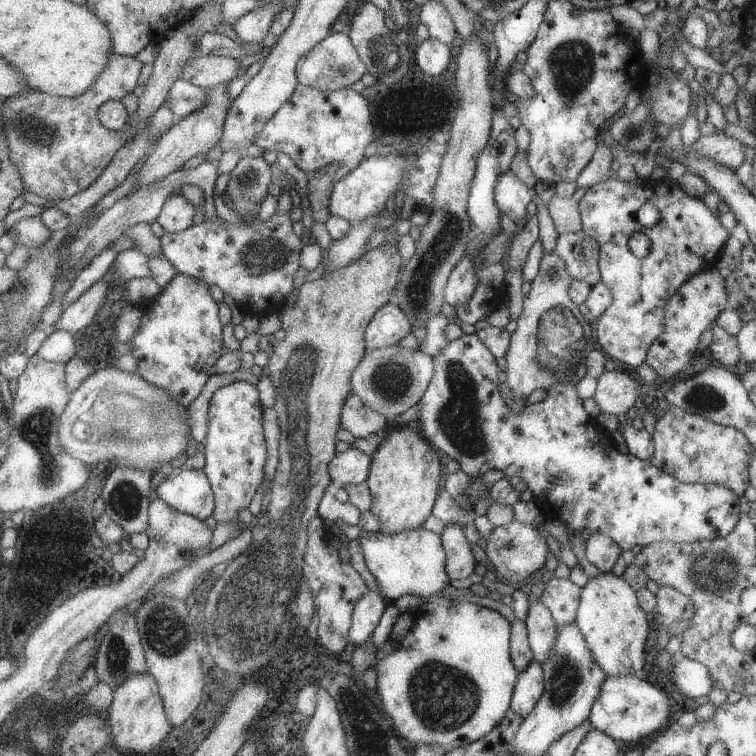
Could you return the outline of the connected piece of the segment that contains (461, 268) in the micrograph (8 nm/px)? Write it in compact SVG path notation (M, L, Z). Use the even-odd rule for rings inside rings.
M463 256L446 279L445 302L452 307L466 302L473 295L477 284L474 261Z

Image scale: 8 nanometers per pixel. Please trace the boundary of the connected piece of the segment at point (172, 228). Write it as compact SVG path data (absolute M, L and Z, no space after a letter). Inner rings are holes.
M181 193L170 195L163 202L156 222L165 233L177 233L193 225L194 211L191 202L187 201Z

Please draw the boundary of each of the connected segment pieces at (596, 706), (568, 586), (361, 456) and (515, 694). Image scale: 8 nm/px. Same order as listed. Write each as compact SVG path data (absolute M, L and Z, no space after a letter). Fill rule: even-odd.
M633 675L606 676L591 705L588 719L593 727L618 743L623 741L625 744L639 744L643 738L666 726L673 709L674 705L665 692L645 679L640 680Z
M551 578L542 591L539 600L549 610L555 626L574 622L579 602L580 588L569 578Z
M349 446L345 452L336 453L335 457L329 462L330 481L339 482L339 484L342 484L342 488L347 484L364 483L370 465L370 456Z
M534 659L517 675L511 695L510 709L521 717L527 716L543 694L544 678L540 663Z

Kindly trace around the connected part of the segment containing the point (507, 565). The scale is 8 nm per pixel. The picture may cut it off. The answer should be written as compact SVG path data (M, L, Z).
M513 520L506 525L494 527L486 536L485 555L493 565L495 572L511 584L521 584L527 576L533 574L545 565L548 547L543 534L535 527L520 524Z

